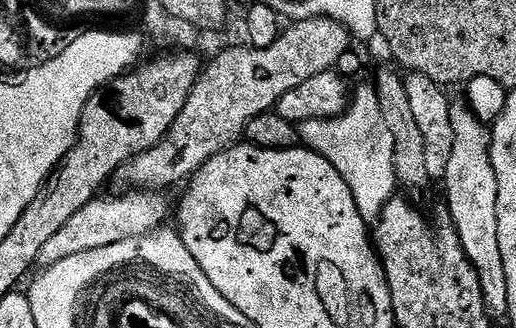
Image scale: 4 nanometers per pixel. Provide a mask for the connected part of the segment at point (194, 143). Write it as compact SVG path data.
M298 19L290 22L281 32L281 36L267 49L250 47L229 47L221 51L202 70L197 83L191 89L179 117L171 125L171 129L157 144L143 153L139 153L117 170L116 182L122 183L122 188L133 188L138 191L164 192L164 187L173 187L176 183L184 184L211 157L223 153L234 146L244 136L247 121L251 117L259 117L259 113L276 108L279 97L290 89L299 89L303 81L308 81L318 73L332 71L336 68L339 57L351 50L349 30L334 19Z

